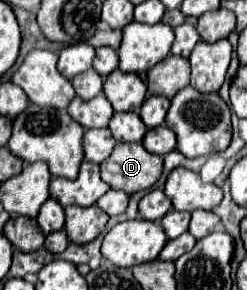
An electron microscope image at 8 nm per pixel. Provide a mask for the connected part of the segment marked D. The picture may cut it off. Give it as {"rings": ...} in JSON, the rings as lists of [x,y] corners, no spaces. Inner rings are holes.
{"rings":[[[117,144],[113,154],[101,162],[101,178],[127,194],[151,188],[163,172],[163,156],[151,154],[143,144]]]}

